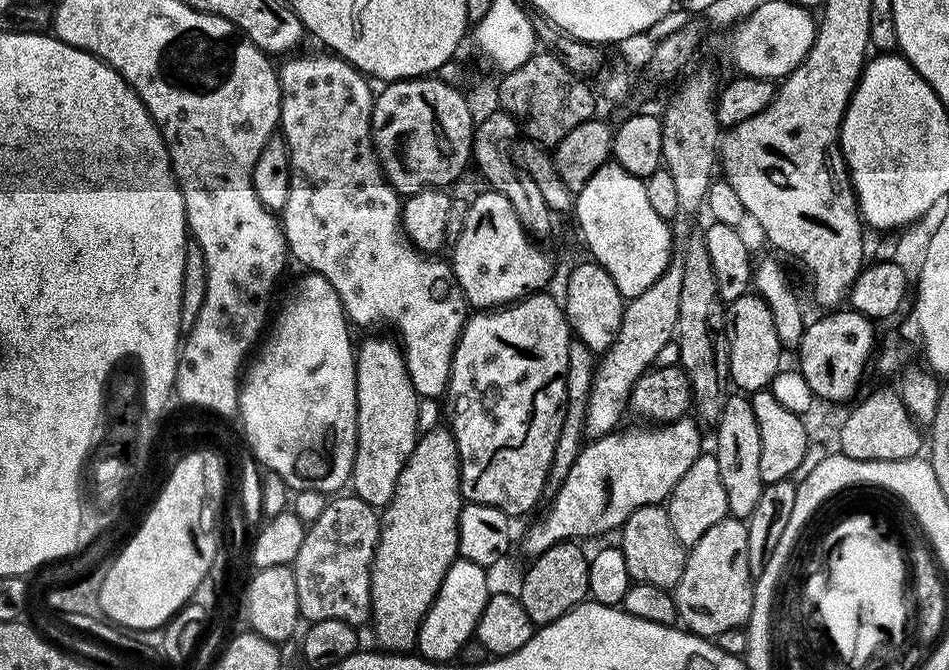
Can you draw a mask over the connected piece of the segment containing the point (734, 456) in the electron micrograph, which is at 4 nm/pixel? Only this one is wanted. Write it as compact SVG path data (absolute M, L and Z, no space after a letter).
M742 394L735 395L729 395L725 399L723 412L714 425L714 455L718 462L718 474L722 474L722 490L726 490L729 513L746 518L754 514L754 506L758 506L758 498L762 498L765 486L760 474L762 438L758 435L758 418L754 418L751 399Z

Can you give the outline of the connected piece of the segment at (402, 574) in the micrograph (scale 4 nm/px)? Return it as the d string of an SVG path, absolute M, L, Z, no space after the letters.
M451 427L427 429L417 439L394 486L392 500L382 510L380 537L372 563L370 629L385 652L408 654L416 648L420 623L426 618L446 570L458 559L460 459Z

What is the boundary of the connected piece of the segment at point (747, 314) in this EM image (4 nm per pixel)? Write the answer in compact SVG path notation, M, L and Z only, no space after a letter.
M745 294L727 301L724 334L728 343L728 375L731 383L736 383L740 387L737 389L744 394L765 391L771 385L772 379L782 371L782 346L778 342L777 332L774 331L770 306L766 306L763 298L755 294Z

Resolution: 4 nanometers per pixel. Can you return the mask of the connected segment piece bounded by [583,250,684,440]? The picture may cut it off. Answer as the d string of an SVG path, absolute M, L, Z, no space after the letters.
M673 251L672 261L658 282L654 282L654 286L646 286L642 294L631 297L625 303L618 334L611 346L599 357L596 377L588 388L588 402L583 405L586 414L584 431L589 439L600 439L619 427L618 422L624 408L626 412L632 387L640 376L659 361L656 359L663 354L664 347L673 343L678 322L678 304L681 301L683 256L683 251Z

